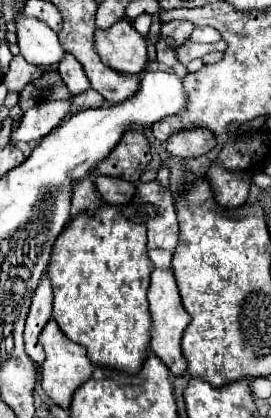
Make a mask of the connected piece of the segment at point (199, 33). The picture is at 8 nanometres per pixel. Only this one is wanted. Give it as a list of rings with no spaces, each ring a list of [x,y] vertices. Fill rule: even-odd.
[[[194,27],[190,39],[196,43],[216,43],[220,41],[220,33],[212,27]]]

